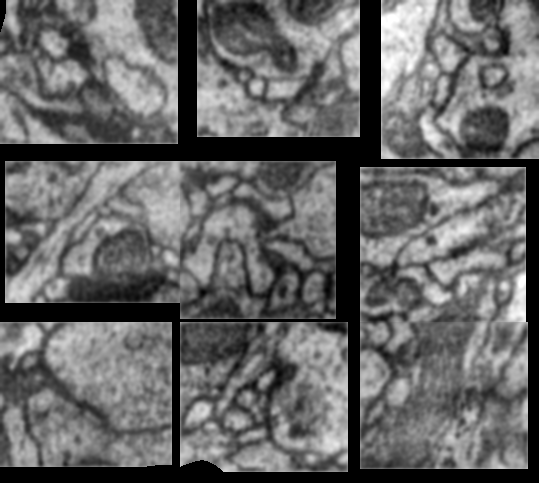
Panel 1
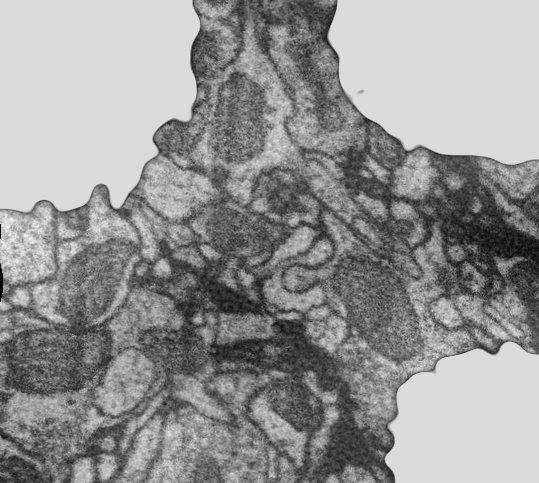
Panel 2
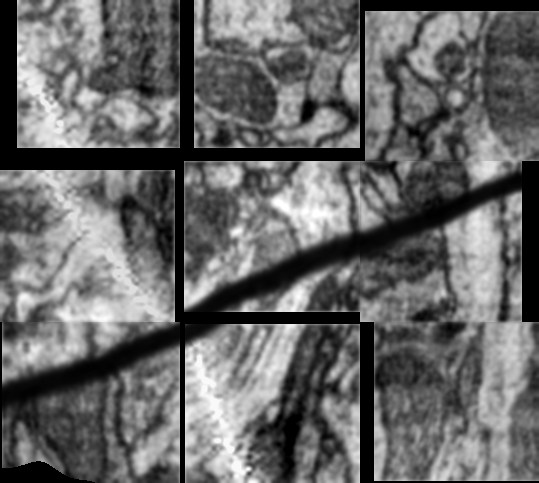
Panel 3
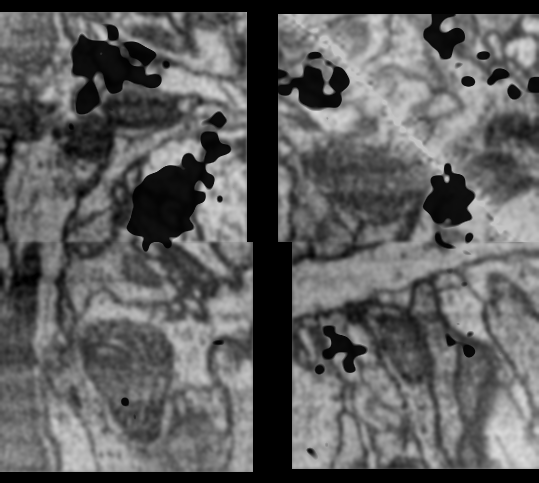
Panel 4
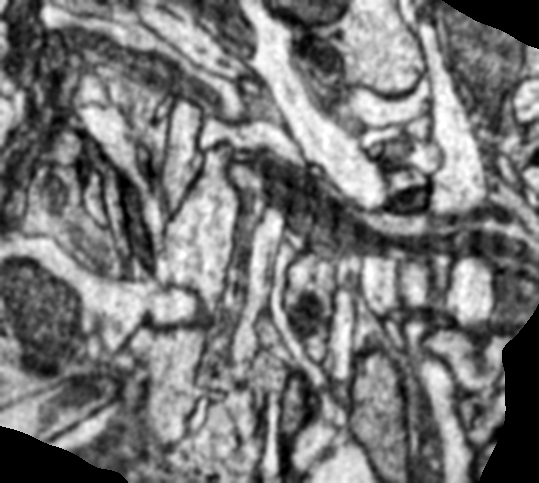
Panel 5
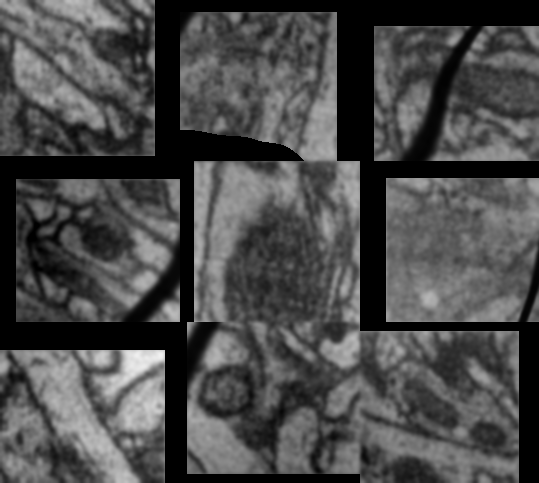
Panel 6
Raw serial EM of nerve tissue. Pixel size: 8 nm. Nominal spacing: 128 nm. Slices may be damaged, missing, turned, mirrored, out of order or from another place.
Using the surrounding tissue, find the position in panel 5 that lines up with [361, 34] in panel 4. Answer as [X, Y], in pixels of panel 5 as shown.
[392, 100]

